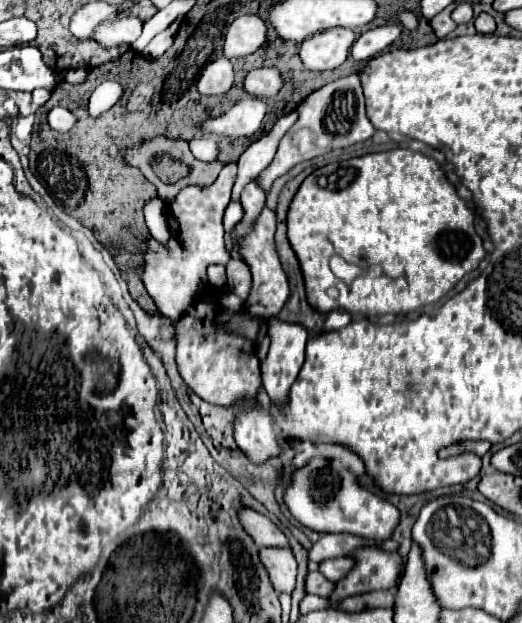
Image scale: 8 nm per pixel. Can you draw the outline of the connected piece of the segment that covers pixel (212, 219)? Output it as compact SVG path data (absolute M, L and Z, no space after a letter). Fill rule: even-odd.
M227 163L217 181L211 187L185 187L177 199L169 205L169 225L171 225L171 239L169 245L163 247L155 239L147 241L145 253L145 271L143 283L157 303L161 315L175 319L187 311L191 303L197 301L201 291L207 287L207 265L227 265L231 255L225 247L225 231L223 231L223 211L229 205L231 187L237 177L237 165ZM179 223L179 241L175 237L175 225Z

